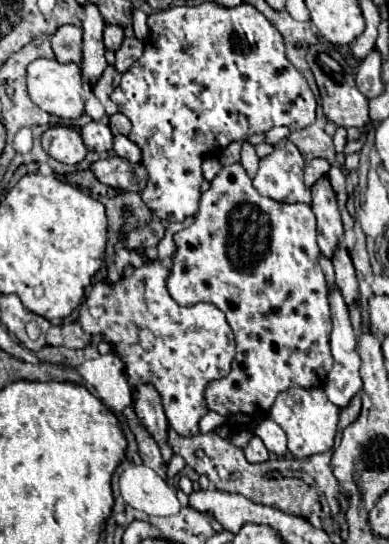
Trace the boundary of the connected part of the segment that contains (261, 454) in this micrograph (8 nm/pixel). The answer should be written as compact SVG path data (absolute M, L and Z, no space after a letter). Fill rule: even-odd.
M254 436L254 438L248 442L248 446L244 448L244 456L246 456L248 462L254 462L254 464L266 462L266 460L270 458L266 446L264 446L264 444L260 442L260 438L256 438L256 436Z

